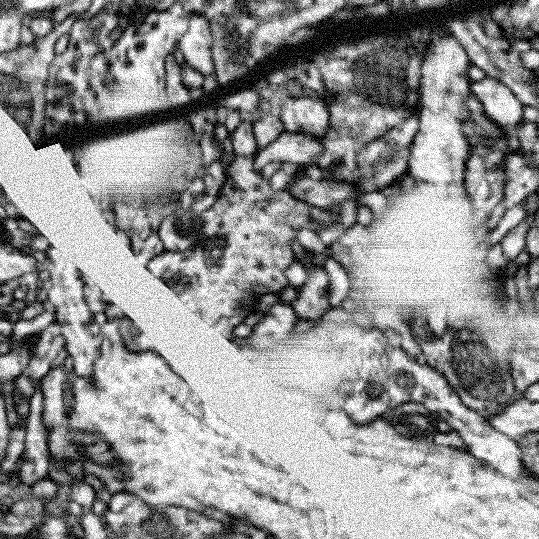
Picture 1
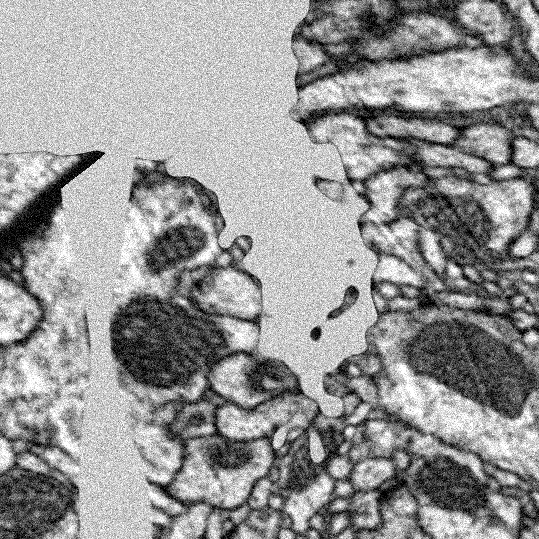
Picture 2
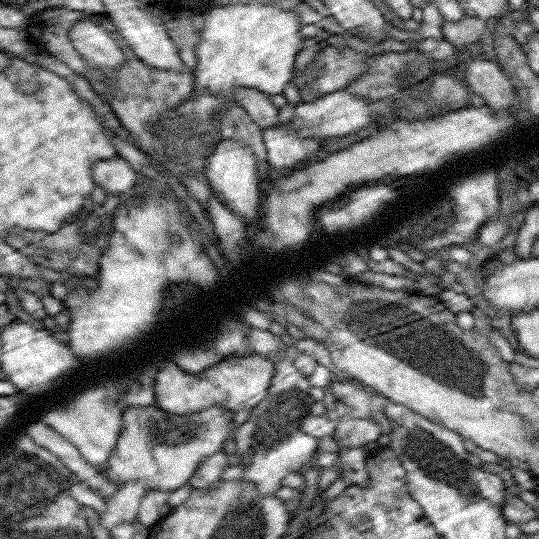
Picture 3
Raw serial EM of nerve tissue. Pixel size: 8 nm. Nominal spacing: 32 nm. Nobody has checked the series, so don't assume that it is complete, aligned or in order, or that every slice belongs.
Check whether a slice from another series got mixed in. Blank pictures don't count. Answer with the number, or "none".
1

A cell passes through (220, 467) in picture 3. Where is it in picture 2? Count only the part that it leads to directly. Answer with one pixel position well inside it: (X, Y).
(261, 490)

